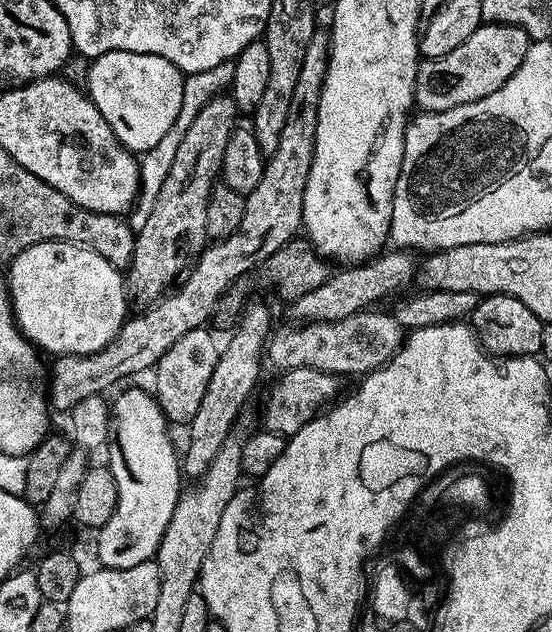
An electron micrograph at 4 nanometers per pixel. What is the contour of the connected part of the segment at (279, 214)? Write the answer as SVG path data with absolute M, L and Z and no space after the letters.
M323 29L315 30L306 48L306 57L299 71L298 85L291 98L278 149L265 158L261 180L245 198L246 213L242 213L242 225L238 225L230 237L209 242L196 256L179 286L161 295L155 303L145 306L141 315L133 314L125 319L122 329L102 350L95 351L93 355L59 356L53 362L56 364L52 367L52 384L48 387L52 394L50 403L55 410L57 407L63 413L68 413L78 402L106 392L107 387L114 386L119 379L128 379L143 371L151 372L174 341L178 341L178 337L186 337L190 329L203 327L211 320L214 309L235 279L244 279L247 271L255 272L261 263L278 253L282 245L297 238L304 221L306 181L314 161L318 101L322 97L331 52L331 34Z

